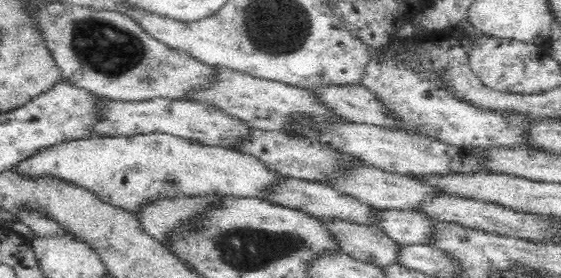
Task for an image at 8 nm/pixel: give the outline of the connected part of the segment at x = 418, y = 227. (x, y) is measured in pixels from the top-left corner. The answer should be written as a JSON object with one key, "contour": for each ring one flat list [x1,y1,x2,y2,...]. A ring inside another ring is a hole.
{"contour":[[373,209,375,223,385,236,400,245,431,244,431,234,437,224,415,210]]}

